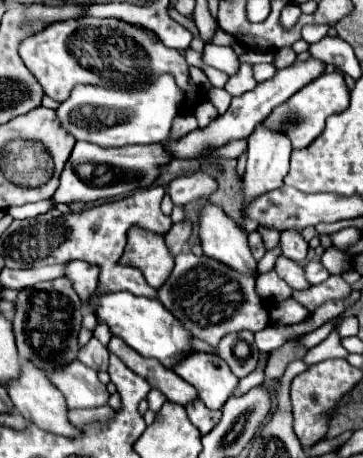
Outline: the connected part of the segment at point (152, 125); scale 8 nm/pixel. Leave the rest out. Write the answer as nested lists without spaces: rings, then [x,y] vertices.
[[[160,75],[144,89],[106,89],[98,85],[78,85],[70,97],[58,107],[58,119],[76,141],[90,141],[100,147],[124,147],[124,145],[148,145],[164,143],[170,135],[178,107],[182,105],[182,89],[178,89],[174,77]]]

